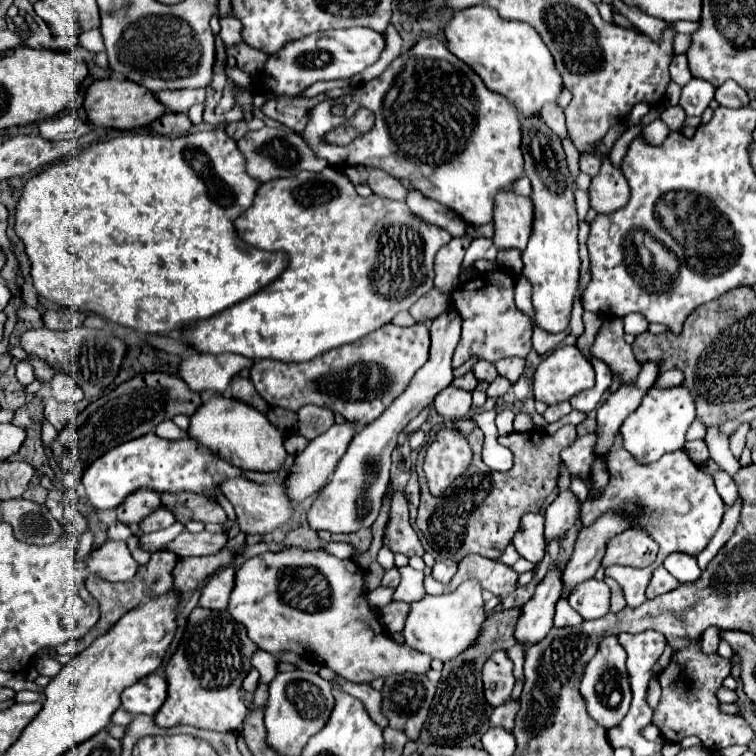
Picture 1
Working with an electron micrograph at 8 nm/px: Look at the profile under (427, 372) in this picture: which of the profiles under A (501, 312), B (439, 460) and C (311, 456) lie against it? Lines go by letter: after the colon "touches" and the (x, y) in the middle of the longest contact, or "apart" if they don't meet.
A: touches (459, 335)
B: apart
C: touches (341, 458)

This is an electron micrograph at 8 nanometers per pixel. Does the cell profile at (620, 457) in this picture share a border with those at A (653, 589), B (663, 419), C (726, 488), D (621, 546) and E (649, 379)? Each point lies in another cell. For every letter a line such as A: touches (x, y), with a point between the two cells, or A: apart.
A: touches (649, 581)
B: touches (636, 458)
C: touches (718, 492)
D: touches (652, 558)
E: touches (611, 444)

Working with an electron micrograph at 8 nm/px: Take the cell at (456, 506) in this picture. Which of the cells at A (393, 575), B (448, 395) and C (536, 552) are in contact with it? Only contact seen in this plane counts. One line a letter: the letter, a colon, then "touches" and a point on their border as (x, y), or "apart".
A: apart
B: touches (457, 420)
C: touches (520, 522)

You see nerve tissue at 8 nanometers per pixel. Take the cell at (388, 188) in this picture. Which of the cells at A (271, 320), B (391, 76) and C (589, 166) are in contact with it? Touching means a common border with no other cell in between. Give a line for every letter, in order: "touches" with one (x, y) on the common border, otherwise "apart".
A: touches (387, 197)
B: touches (375, 168)
C: apart

